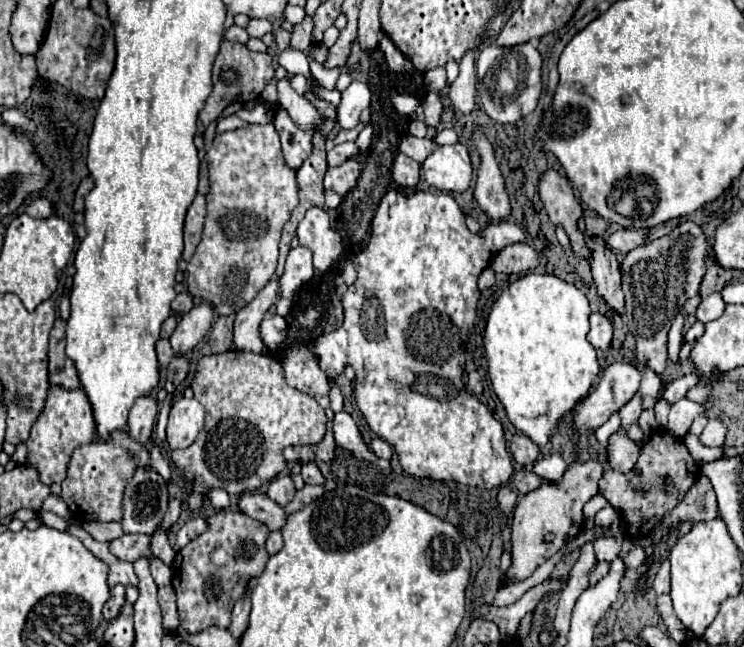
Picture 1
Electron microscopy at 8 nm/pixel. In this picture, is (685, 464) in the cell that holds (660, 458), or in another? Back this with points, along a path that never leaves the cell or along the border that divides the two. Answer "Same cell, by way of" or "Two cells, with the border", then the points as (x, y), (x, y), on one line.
Same cell, by way of (673, 466)

